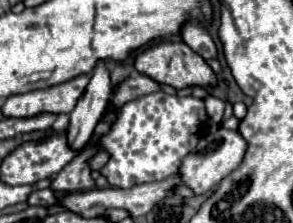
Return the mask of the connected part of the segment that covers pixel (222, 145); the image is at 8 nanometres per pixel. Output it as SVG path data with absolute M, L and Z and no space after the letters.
M219 127L213 137L205 135L199 145L195 147L195 151L191 155L187 155L181 163L181 175L183 175L183 183L187 187L191 187L195 191L195 195L203 195L209 193L213 187L217 187L221 183L221 179L225 179L233 169L237 169L237 165L243 161L245 155L245 139L241 137L239 131L231 131L225 127Z

